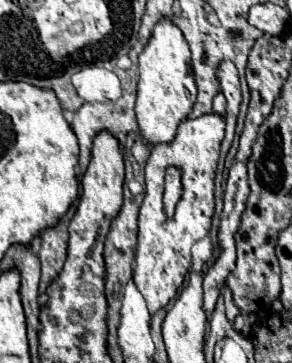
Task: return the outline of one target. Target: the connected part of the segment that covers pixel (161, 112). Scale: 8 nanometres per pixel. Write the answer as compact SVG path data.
M160 18L154 26L152 36L146 48L140 52L140 78L138 78L138 98L136 98L136 116L140 134L146 142L168 142L176 136L180 120L186 120L192 104L196 100L196 84L188 42L184 40L180 28L170 18Z

